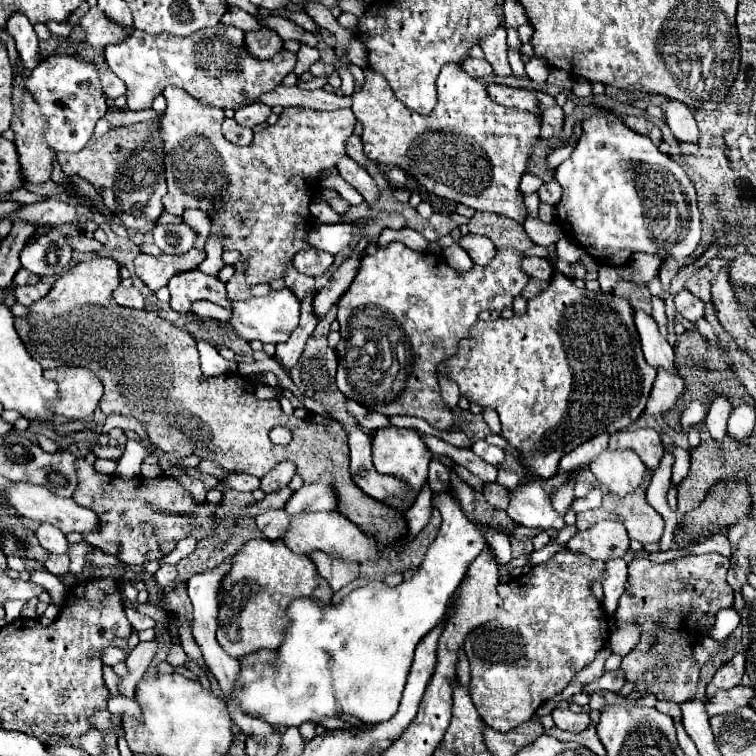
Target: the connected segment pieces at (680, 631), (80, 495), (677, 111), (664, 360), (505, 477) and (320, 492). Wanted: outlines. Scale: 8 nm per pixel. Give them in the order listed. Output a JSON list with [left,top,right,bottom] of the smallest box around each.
[[614,552,734,702],[72,458,218,566],[664,100,700,142],[634,310,676,374],[496,468,520,490],[284,474,336,514]]

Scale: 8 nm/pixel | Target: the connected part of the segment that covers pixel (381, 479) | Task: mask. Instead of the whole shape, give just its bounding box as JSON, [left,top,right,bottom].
[344,426,394,502]

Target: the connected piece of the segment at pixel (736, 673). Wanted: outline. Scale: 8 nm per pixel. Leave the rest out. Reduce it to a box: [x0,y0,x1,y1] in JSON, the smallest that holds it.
[706,652,744,700]

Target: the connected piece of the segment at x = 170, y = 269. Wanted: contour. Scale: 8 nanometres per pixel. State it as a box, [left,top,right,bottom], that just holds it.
[134,248,204,290]

